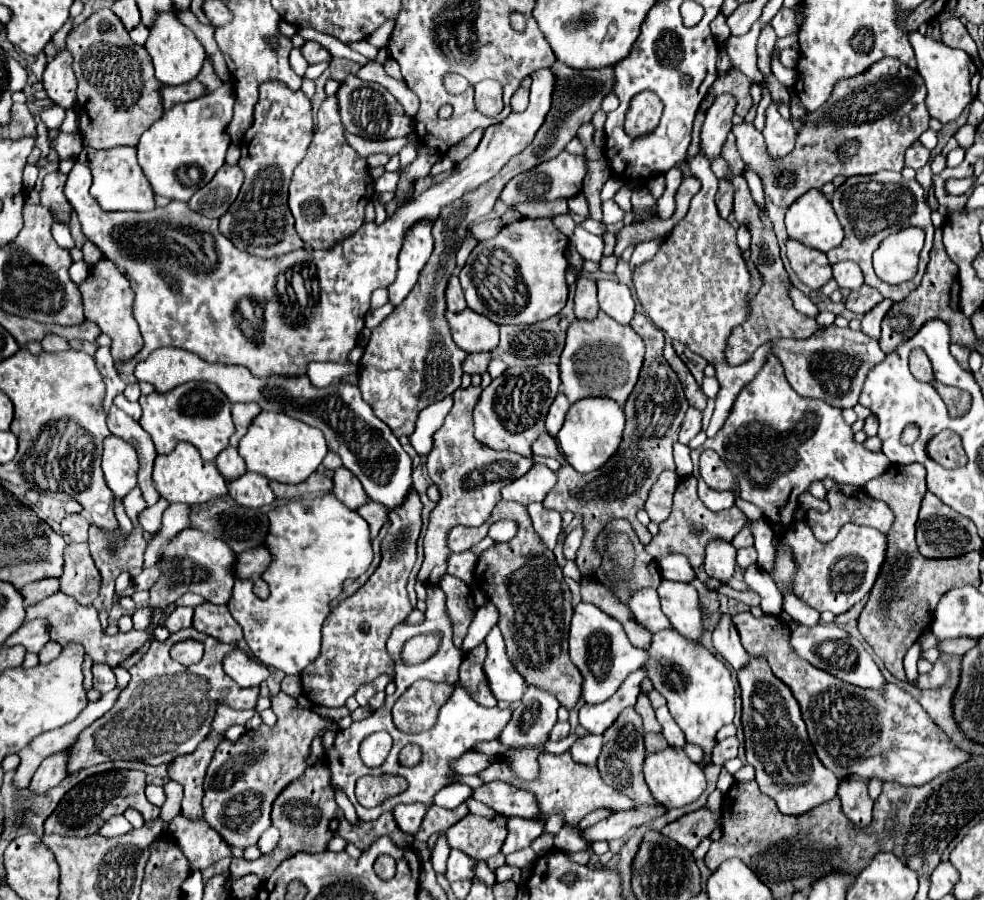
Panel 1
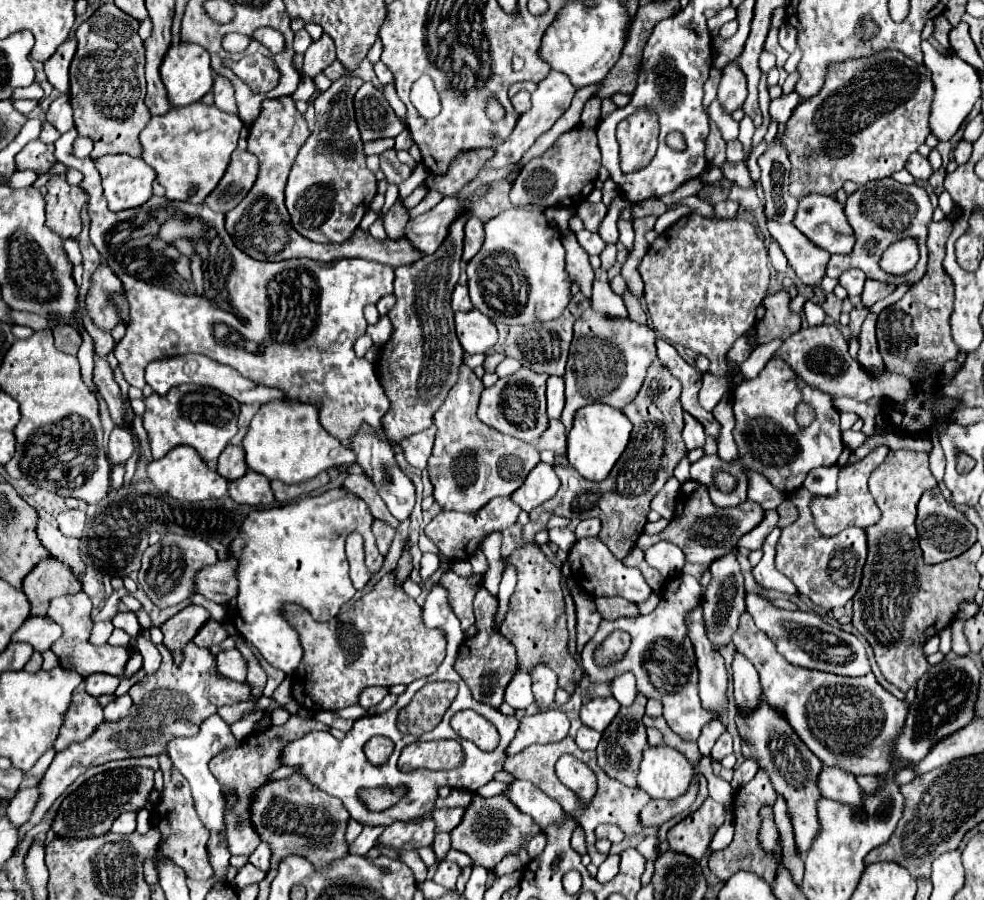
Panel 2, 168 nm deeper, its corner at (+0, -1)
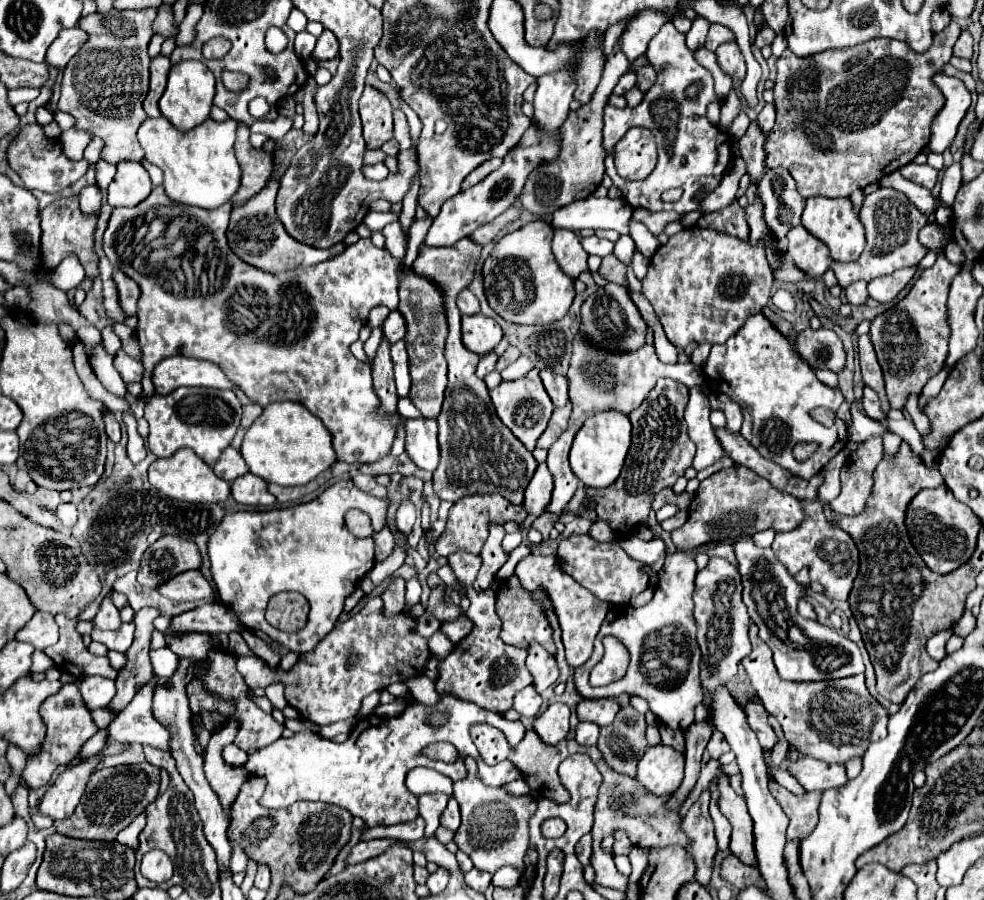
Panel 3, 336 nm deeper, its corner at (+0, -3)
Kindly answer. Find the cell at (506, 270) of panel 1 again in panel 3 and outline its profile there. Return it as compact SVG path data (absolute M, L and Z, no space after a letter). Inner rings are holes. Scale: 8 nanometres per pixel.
M529 221L497 241L491 257L483 263L483 289L489 307L505 321L519 325L545 325L567 315L575 297L573 279L557 265L553 251L553 227L543 221Z

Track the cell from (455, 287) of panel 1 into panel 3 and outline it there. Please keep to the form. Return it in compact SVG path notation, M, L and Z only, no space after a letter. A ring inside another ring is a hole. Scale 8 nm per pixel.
M463 289L457 295L457 307L459 307L461 315L475 315L475 313L479 313L479 301L469 289Z

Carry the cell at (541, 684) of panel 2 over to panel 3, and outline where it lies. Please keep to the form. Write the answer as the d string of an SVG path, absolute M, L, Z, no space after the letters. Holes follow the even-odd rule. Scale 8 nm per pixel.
M531 643L529 657L527 657L527 669L533 675L533 687L537 693L543 693L545 689L553 687L559 677L559 669L555 663L555 657L551 657L541 645Z

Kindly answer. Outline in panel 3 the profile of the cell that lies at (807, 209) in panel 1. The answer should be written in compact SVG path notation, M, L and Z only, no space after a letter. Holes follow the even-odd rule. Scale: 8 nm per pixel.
M811 197L805 203L805 211L801 215L801 225L821 239L835 261L855 261L863 247L865 247L865 237L863 237L863 225L857 219L857 211L853 209L849 199L827 199L827 197Z

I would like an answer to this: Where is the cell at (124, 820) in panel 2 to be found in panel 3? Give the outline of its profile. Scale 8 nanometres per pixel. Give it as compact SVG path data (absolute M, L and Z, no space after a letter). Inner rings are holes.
M145 811L143 813L139 813L139 817L137 819L133 819L133 823L129 825L129 827L125 827L123 831L119 831L119 835L117 835L117 841L119 843L123 843L123 845L127 845L127 847L137 847L137 835L143 831L143 827L145 827Z

